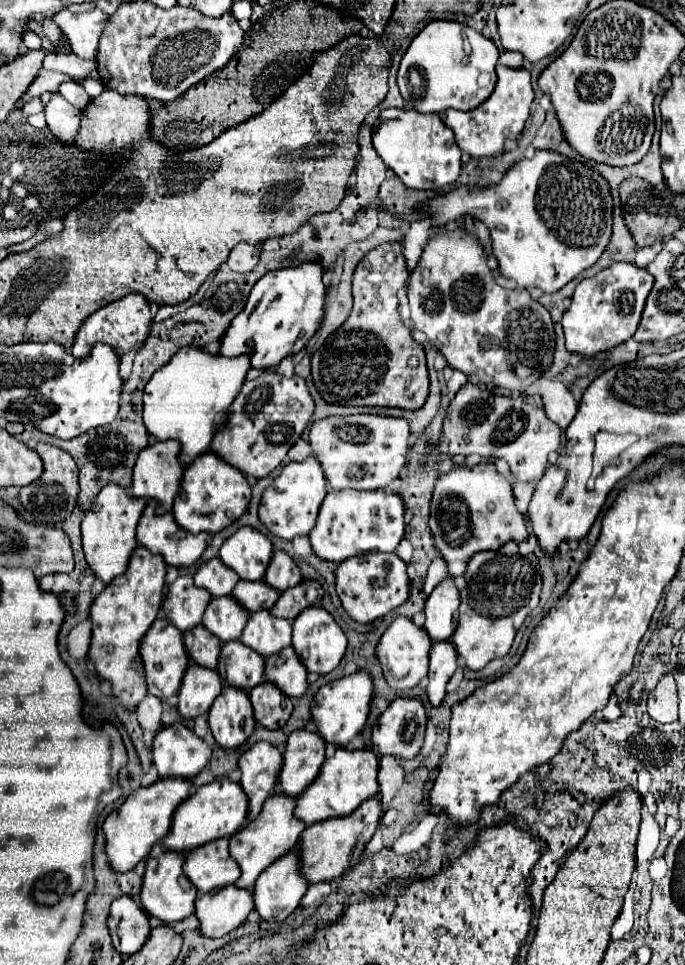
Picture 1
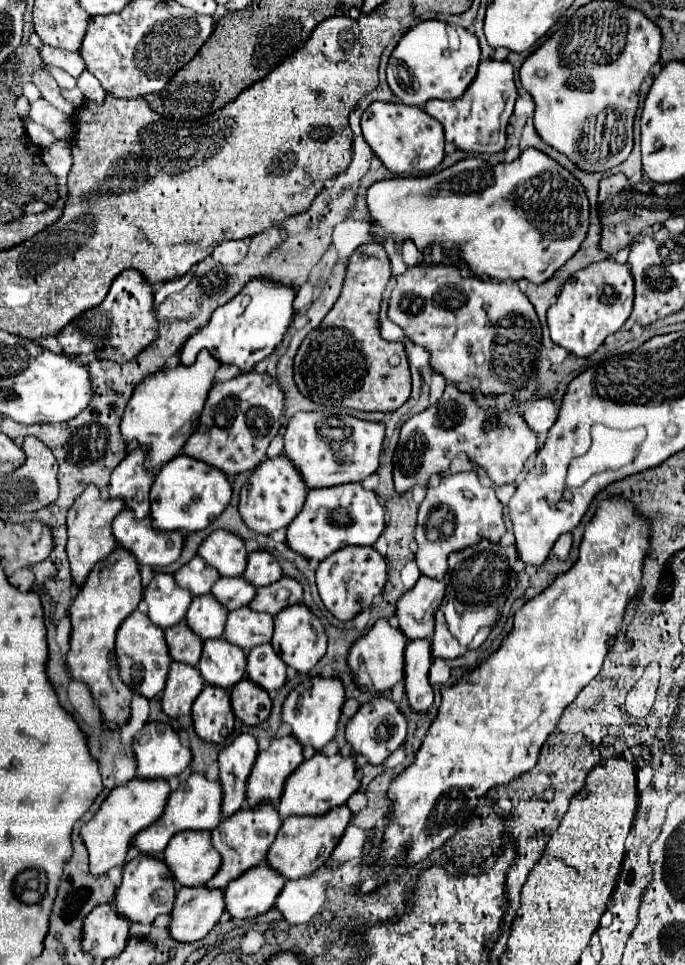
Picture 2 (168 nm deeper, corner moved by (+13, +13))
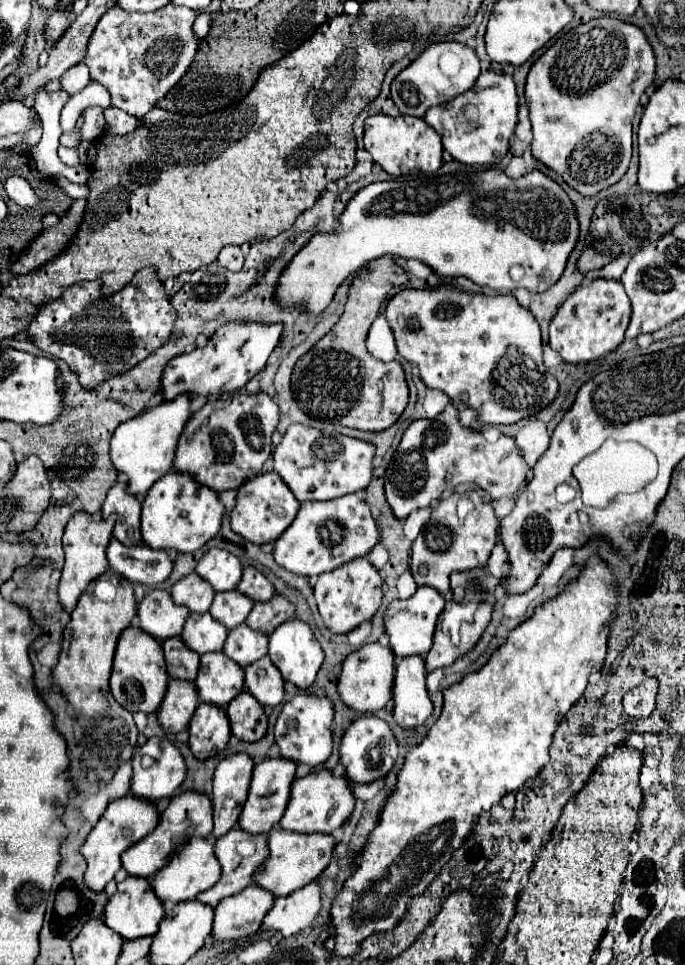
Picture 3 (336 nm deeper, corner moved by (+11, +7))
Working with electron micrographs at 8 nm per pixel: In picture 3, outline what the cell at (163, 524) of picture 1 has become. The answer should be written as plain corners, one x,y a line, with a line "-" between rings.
116,538
110,540
108,546
108,562
114,572
120,572
134,584
146,584
156,586
164,582
172,574
172,558
166,550
148,550
148,546
124,546
122,542
116,542

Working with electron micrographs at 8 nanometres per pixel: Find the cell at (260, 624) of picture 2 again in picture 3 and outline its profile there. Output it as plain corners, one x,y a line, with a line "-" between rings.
248,624
236,626
236,630
230,630
228,640
224,644
224,654
238,662
240,666
248,666
268,652
268,634
260,634
258,630
252,630

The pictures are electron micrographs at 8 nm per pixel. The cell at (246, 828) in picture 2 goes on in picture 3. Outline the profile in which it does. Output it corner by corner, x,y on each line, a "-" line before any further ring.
232,828
228,834
224,834
224,838
218,838
214,842
214,852
222,866
222,878
216,886
212,886
212,890
206,890
204,894
196,896
200,902
210,906
216,906
222,898
232,896
252,884
252,874
256,872
256,866
260,866
260,862
268,858
268,834
248,834
242,828

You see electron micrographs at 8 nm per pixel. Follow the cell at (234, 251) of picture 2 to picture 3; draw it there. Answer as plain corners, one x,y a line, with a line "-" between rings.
224,246
220,250
220,256
218,256
218,264
226,270
232,270
232,272
240,272
242,266
244,266
244,254
240,250
240,246

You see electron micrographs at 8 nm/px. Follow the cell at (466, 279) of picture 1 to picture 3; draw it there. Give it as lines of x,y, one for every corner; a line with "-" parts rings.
440,284
436,290
400,290
390,298
386,318
394,332
400,356
418,364
422,382
428,388
438,388
448,394
452,402
464,402
478,410
482,422
514,424
522,418
530,418
546,408
558,392
558,382
542,364
540,326
532,318
532,312
520,306
514,294
468,294
450,284

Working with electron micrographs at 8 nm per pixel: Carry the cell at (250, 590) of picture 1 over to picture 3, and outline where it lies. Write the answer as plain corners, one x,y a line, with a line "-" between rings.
238,590
216,592
214,602
210,606
210,614
218,622
222,622
226,628
234,628
248,618
252,606
254,606
254,602
248,596
240,594

